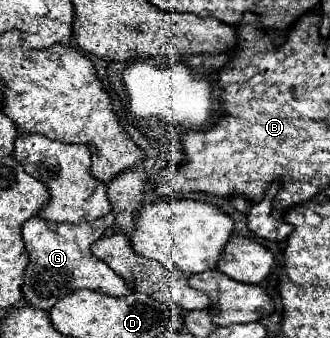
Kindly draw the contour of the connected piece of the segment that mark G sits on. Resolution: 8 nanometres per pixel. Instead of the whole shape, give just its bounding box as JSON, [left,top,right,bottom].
[21,214,131,310]

